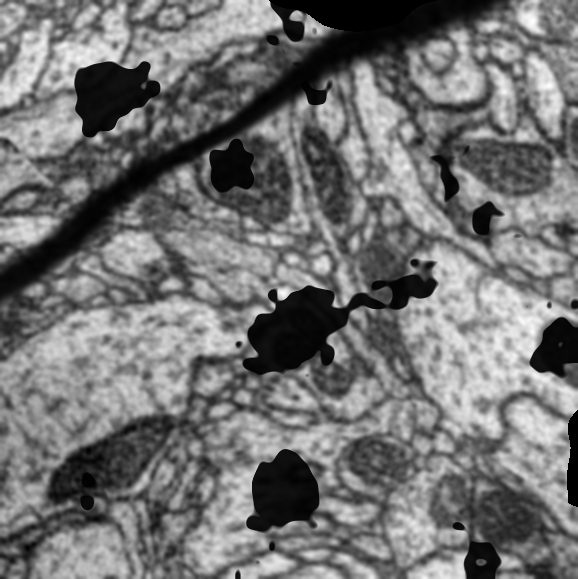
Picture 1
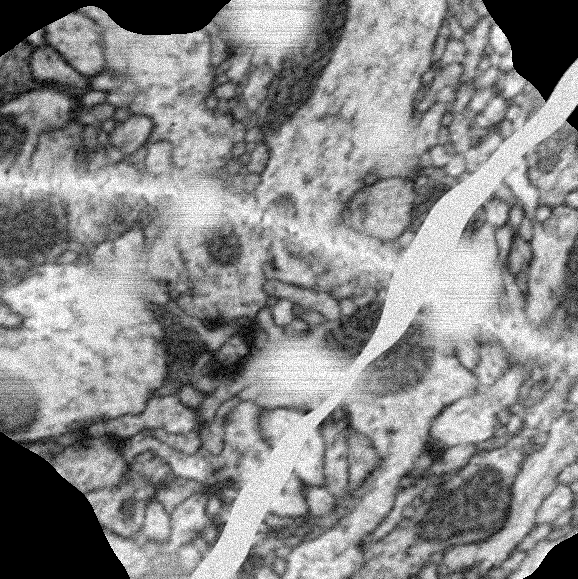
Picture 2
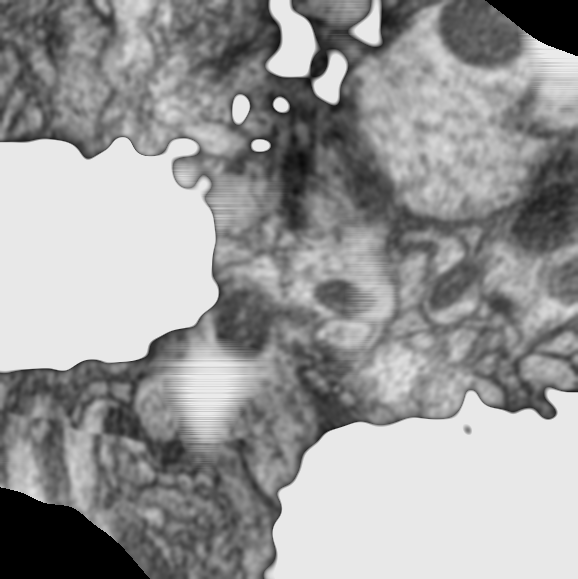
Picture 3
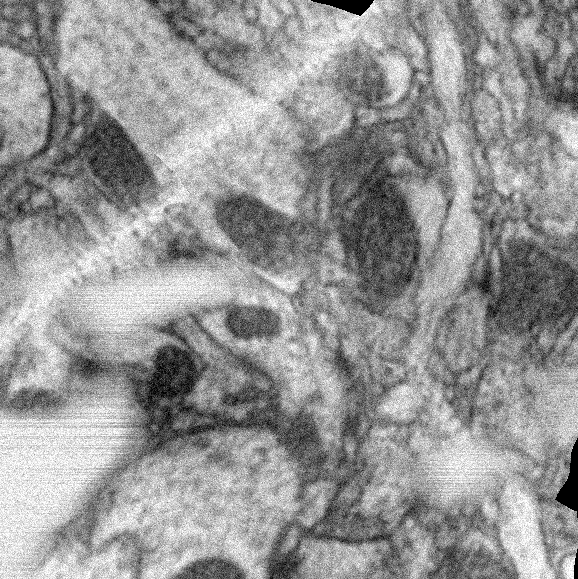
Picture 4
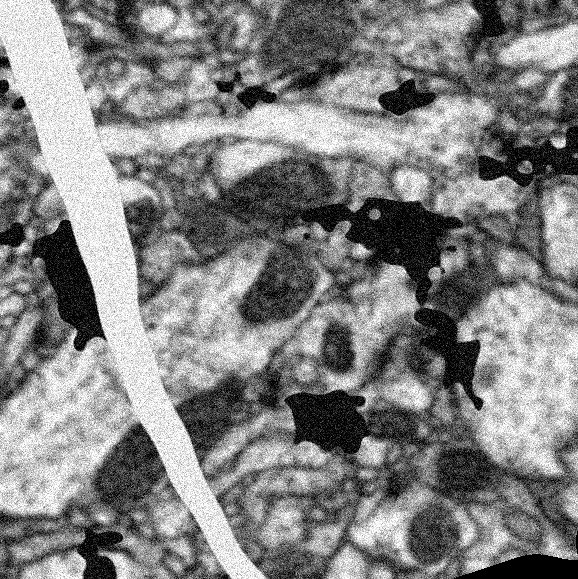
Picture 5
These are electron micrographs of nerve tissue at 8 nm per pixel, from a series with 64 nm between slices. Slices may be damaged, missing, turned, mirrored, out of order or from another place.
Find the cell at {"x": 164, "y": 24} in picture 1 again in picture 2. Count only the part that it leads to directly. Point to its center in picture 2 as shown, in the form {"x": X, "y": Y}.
{"x": 575, "y": 472}

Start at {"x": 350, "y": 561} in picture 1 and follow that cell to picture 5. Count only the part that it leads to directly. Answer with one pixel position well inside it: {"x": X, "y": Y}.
{"x": 382, "y": 577}

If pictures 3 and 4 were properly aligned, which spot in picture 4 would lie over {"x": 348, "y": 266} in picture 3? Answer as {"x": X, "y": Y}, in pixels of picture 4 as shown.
{"x": 287, "y": 354}

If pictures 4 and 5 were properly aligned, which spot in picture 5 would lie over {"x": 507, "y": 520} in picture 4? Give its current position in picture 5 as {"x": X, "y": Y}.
{"x": 539, "y": 62}

